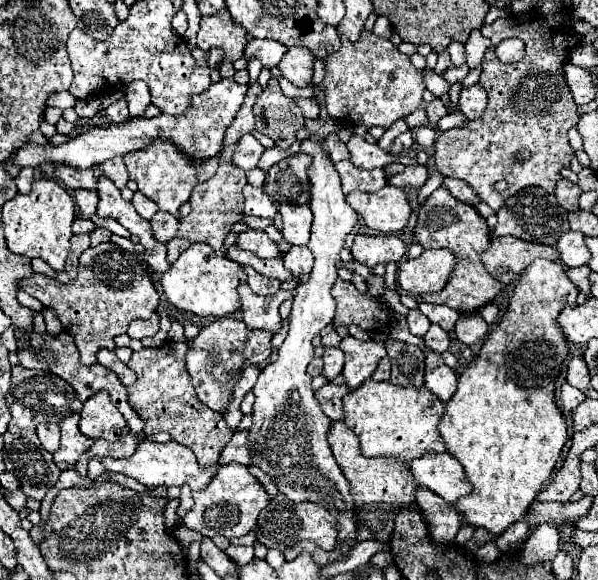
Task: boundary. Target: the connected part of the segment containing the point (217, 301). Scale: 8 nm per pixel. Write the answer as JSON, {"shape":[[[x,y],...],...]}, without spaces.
{"shape":[[[206,243],[190,245],[162,275],[162,289],[168,301],[174,307],[200,317],[228,317],[236,313],[240,309],[238,285],[242,283],[246,283],[244,267],[228,259],[224,253],[212,251]]]}

